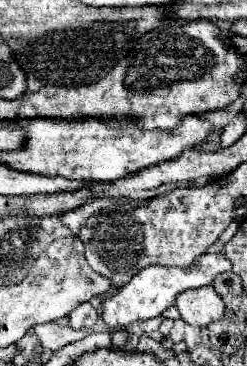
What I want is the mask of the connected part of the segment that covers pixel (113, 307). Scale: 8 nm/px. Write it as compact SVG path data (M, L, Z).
M203 254L189 268L147 266L143 272L139 272L137 276L134 276L127 284L119 288L119 290L115 290L115 292L107 294L107 298L103 298L103 302L101 302L103 322L109 328L119 328L119 326L127 326L131 322L143 322L143 320L155 318L155 316L159 316L165 308L169 308L175 302L175 296L179 292L185 292L189 288L207 286L207 284L213 282L213 278L217 274L229 272L229 270L231 270L231 262L223 254Z

